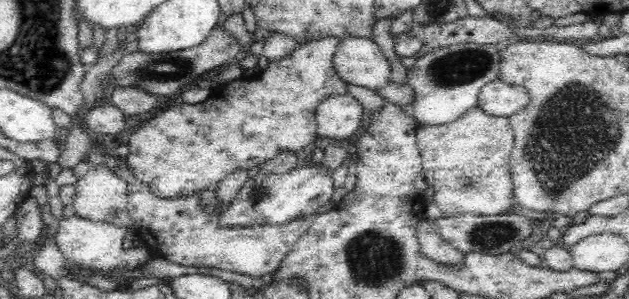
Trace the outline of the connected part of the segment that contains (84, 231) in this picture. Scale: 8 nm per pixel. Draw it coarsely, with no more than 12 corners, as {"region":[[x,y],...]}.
{"region":[[60,217],[56,244],[68,263],[98,272],[133,268],[127,231]]}

